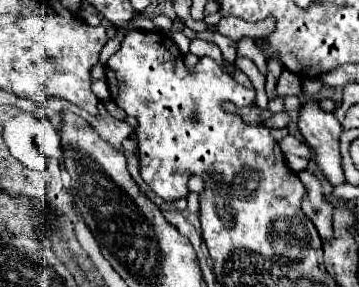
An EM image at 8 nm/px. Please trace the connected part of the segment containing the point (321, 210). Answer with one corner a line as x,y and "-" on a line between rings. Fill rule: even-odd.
302,170
302,172
298,172
298,176
300,176
302,184
306,186
306,194
302,198
302,210
316,226
320,238
326,242
330,236
334,236
334,228
332,228
334,208
330,202
326,202
320,180
310,170

